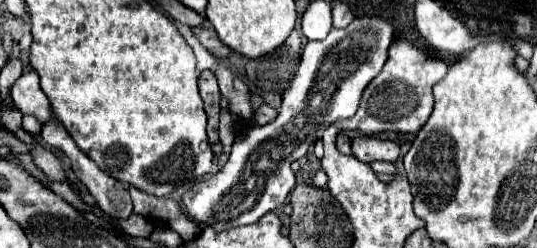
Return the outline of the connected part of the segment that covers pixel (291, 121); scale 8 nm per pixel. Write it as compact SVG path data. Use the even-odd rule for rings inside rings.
M377 16L355 18L347 28L331 30L325 40L307 42L295 78L283 92L277 118L271 124L253 126L245 134L235 136L233 150L223 168L183 194L181 206L187 216L211 226L215 232L223 232L253 224L267 212L281 208L295 186L291 162L305 156L327 126L357 112L363 90L387 62L391 42L393 26Z

